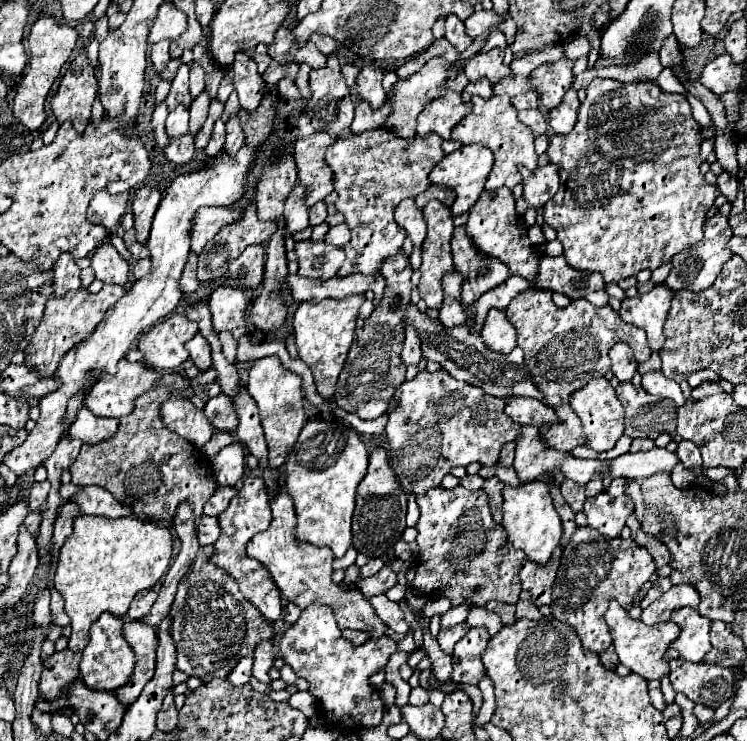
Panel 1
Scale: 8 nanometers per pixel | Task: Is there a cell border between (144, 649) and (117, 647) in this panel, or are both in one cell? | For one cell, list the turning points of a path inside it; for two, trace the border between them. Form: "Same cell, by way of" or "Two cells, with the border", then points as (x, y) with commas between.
Two cells, with the border (115, 693), (120, 691), (122, 687), (125, 687), (129, 680), (132, 680), (137, 663), (135, 651), (129, 646), (125, 636), (123, 636), (125, 620)

